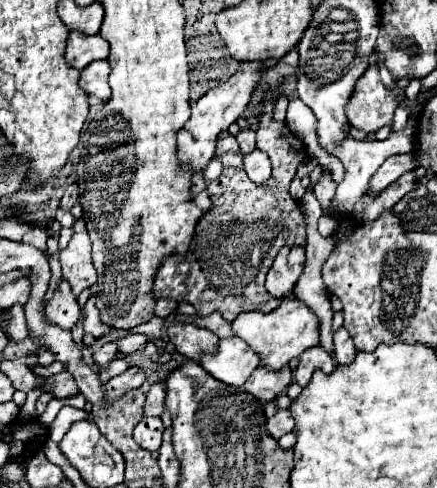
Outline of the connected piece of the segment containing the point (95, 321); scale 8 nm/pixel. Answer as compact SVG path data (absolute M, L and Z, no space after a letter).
M91 297L91 299L85 303L83 317L85 317L85 321L83 321L85 333L93 335L95 339L99 339L99 337L103 337L103 335L107 335L107 333L111 331L109 325L105 325L105 323L101 321L101 317L99 317L99 311L97 311L97 307L95 307L95 297Z

